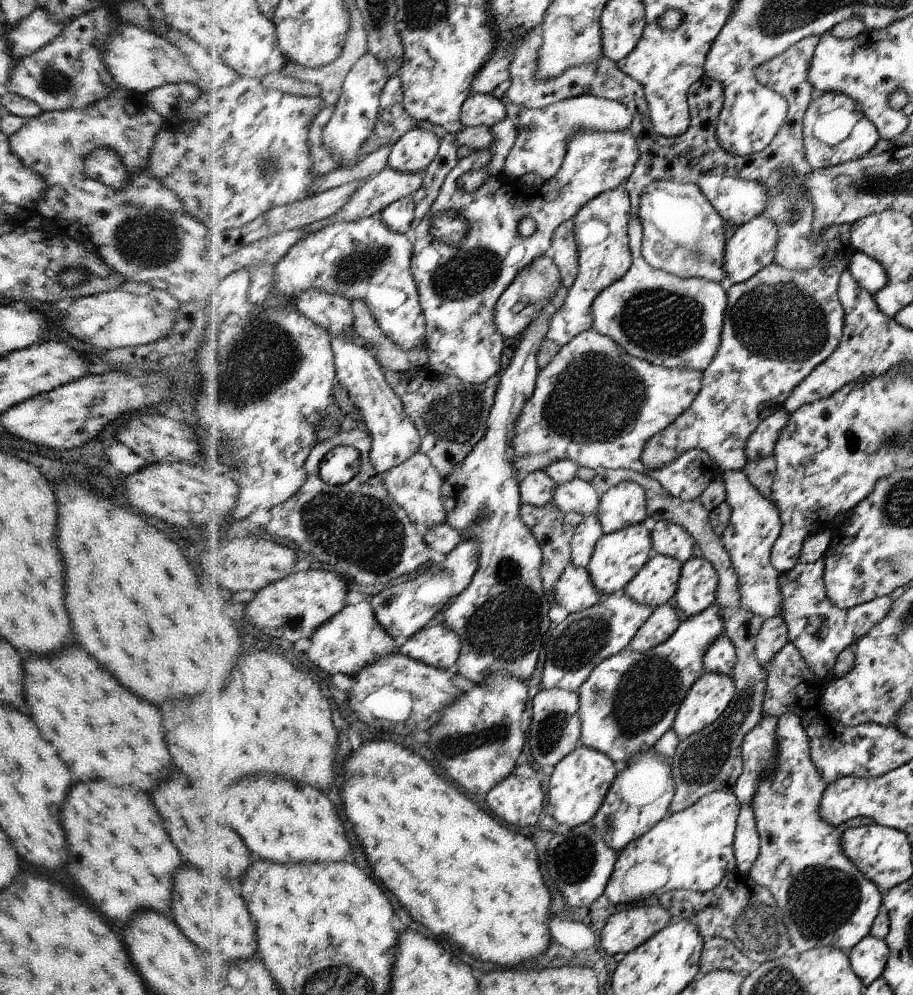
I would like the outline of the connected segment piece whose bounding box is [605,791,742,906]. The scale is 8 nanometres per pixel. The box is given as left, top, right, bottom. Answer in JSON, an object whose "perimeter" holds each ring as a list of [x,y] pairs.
{"perimeter":[[[714,791],[691,807],[668,814],[646,835],[618,853],[606,898],[617,905],[631,906],[646,898],[644,892],[650,894],[654,890],[664,890],[664,893],[676,889],[718,890],[727,872],[737,866],[735,828],[741,810],[741,802],[734,792]]]}

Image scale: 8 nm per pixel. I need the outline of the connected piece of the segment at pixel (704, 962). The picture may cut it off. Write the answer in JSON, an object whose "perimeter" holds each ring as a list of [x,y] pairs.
{"perimeter":[[[715,937],[703,943],[698,977],[701,978],[712,971],[744,972],[750,968],[752,961],[751,957],[746,957],[741,953],[732,941]]]}

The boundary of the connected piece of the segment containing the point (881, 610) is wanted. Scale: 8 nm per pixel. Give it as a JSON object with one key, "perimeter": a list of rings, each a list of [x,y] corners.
{"perimeter":[[[818,559],[813,563],[796,563],[790,571],[783,572],[779,579],[783,593],[783,611],[781,617],[787,626],[788,641],[799,648],[803,659],[810,665],[810,672],[825,682],[830,678],[835,660],[852,642],[860,639],[876,627],[891,612],[894,601],[890,596],[881,596],[867,603],[844,609],[828,598],[824,575],[826,561]]]}

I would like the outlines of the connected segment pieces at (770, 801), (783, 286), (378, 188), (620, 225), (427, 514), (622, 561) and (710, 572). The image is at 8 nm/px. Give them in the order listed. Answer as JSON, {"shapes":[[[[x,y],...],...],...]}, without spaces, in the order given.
{"shapes":[[[[784,713],[777,720],[775,733],[777,736],[777,766],[774,765],[773,771],[767,777],[757,782],[757,787],[755,788],[755,793],[750,804],[754,809],[755,823],[758,825],[759,839],[762,841],[762,846],[759,847],[759,858],[756,860],[750,872],[748,872],[748,876],[750,876],[754,882],[766,887],[772,893],[772,896],[781,908],[783,923],[787,928],[789,942],[793,951],[801,953],[814,947],[834,947],[843,949],[848,953],[869,935],[874,919],[878,916],[880,907],[883,905],[882,890],[872,881],[869,881],[867,877],[860,872],[859,867],[843,853],[842,835],[836,830],[836,827],[829,825],[822,817],[823,792],[827,788],[829,777],[825,773],[820,772],[812,762],[811,739],[807,735],[806,726],[803,724],[801,718],[791,713]]],[[[844,255],[839,259],[833,258],[832,260],[826,261],[823,265],[811,266],[807,269],[789,269],[783,267],[781,264],[772,262],[767,267],[760,269],[760,272],[757,272],[751,279],[745,280],[742,283],[736,283],[735,285],[727,285],[728,304],[725,326],[721,336],[721,347],[718,352],[716,352],[713,362],[702,371],[702,388],[694,404],[692,404],[692,408],[688,411],[684,411],[674,423],[666,427],[663,431],[657,432],[656,435],[652,436],[650,442],[646,444],[646,450],[644,450],[642,454],[642,461],[646,468],[650,470],[664,468],[670,463],[674,463],[675,460],[686,451],[702,449],[712,456],[713,463],[716,464],[717,467],[720,467],[722,471],[743,470],[748,461],[746,453],[747,440],[751,438],[751,435],[754,434],[760,424],[762,424],[768,416],[785,406],[786,400],[790,398],[795,388],[798,387],[820,363],[823,363],[824,360],[836,350],[838,344],[840,344],[847,311],[842,308],[842,302],[840,302],[837,288],[840,275],[842,272],[846,271],[851,264],[851,256],[852,255]]],[[[386,168],[379,175],[368,179],[353,195],[352,198],[334,215],[327,219],[312,223],[307,226],[308,236],[316,234],[330,225],[336,223],[347,223],[348,221],[359,221],[366,217],[382,213],[392,204],[402,200],[408,195],[414,195],[423,187],[426,173],[405,173],[396,169]]],[[[624,184],[612,190],[601,192],[596,198],[586,203],[579,214],[573,219],[573,230],[579,248],[579,271],[569,288],[563,308],[552,313],[551,327],[547,338],[564,346],[572,340],[572,336],[584,332],[586,328],[574,328],[576,324],[590,324],[592,315],[590,305],[604,290],[623,278],[632,267],[630,245],[630,197]]],[[[420,450],[411,459],[391,471],[387,471],[384,475],[392,496],[411,514],[423,534],[429,528],[447,522],[448,509],[443,495],[443,486],[447,479],[444,478],[440,469],[436,468],[428,453]]],[[[644,523],[603,535],[587,566],[591,581],[604,597],[624,592],[628,582],[640,572],[644,562],[648,562],[650,550],[653,550],[650,530],[644,526]]],[[[704,557],[691,558],[684,563],[674,606],[678,606],[686,618],[699,615],[718,598],[718,586],[719,575],[711,561]]]]}

